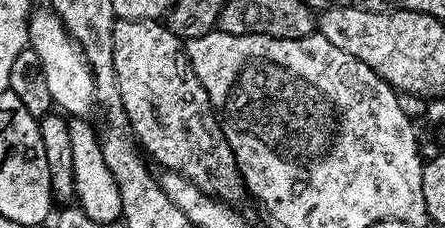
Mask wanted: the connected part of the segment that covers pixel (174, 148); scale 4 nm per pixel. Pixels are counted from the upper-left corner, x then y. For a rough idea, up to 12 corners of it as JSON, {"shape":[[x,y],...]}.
{"shape":[[118,17],[119,96],[140,149],[223,202],[246,197],[185,42]]}

